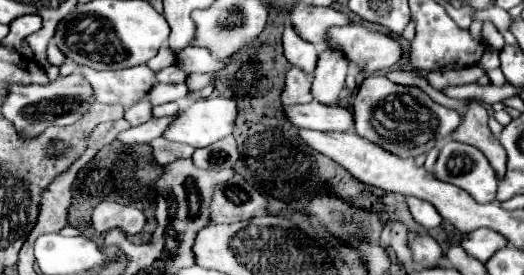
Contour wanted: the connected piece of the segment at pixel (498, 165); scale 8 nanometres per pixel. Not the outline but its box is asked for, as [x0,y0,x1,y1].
[450,103,506,177]

